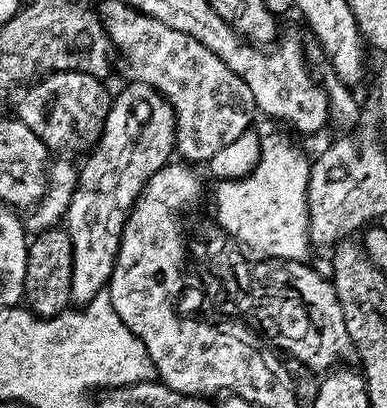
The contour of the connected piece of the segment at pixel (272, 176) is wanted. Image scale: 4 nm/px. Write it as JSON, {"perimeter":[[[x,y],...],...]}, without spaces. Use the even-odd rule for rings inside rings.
{"perimeter":[[[265,134],[260,141],[260,160],[256,168],[241,179],[221,179],[215,184],[215,222],[219,223],[222,229],[226,229],[226,233],[230,233],[237,243],[247,248],[249,252],[257,251],[260,257],[267,257],[272,261],[277,259],[307,260],[308,247],[310,248],[308,237],[309,166],[309,156],[300,155],[299,149],[286,136]]]}

